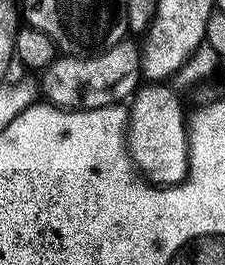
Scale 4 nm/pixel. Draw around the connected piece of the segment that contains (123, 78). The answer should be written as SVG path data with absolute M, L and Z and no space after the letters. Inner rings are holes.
M129 44L116 45L92 57L58 56L40 74L44 100L59 109L94 109L128 98L134 92L133 76L136 78L141 71L138 46Z

